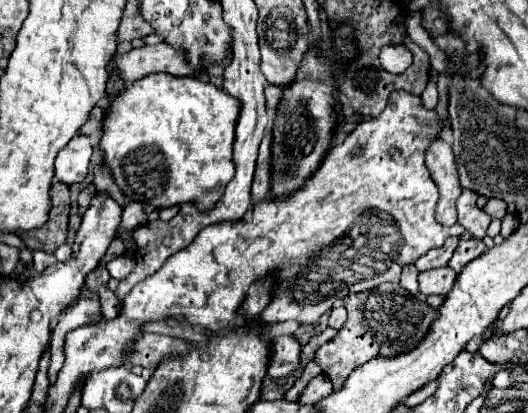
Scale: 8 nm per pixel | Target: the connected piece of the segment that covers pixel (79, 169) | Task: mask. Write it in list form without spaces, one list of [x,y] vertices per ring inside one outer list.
[[[74,136],[56,156],[56,180],[68,186],[82,182],[88,174],[92,150],[88,136]]]

